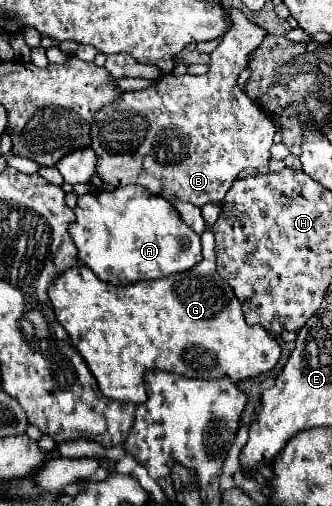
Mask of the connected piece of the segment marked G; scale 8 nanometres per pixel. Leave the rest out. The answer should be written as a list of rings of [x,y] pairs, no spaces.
[[[206,227],[200,237],[204,259],[196,267],[182,273],[114,287],[110,283],[100,281],[90,267],[76,265],[60,273],[50,285],[48,297],[56,319],[70,335],[72,345],[84,357],[88,369],[98,381],[100,391],[106,397],[116,401],[130,401],[136,405],[144,403],[146,369],[162,369],[200,379],[218,379],[222,375],[228,375],[234,383],[238,383],[242,379],[270,371],[280,359],[280,345],[260,325],[248,325],[244,321],[242,307],[234,291],[218,275],[212,227]]]

